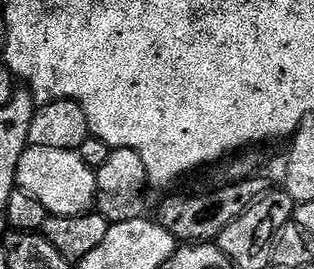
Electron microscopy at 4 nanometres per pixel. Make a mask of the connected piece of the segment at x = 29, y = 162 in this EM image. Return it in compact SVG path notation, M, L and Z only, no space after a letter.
M30 145L22 153L16 166L16 186L19 190L30 193L30 197L42 201L49 215L86 215L93 210L96 201L95 170L86 165L86 161L82 161L79 151L46 149Z

